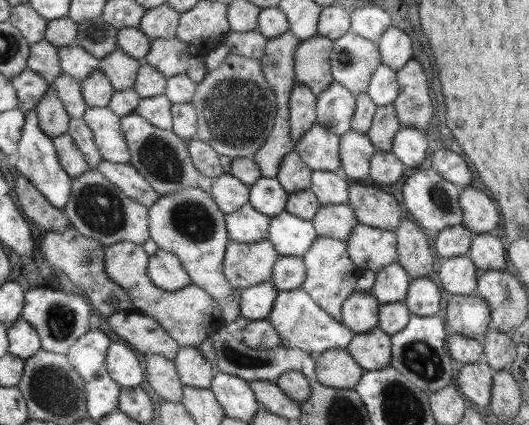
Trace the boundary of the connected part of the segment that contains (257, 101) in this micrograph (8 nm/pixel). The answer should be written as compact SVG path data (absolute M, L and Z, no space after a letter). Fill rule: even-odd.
M229 53L220 68L198 82L192 101L199 121L196 137L209 142L221 155L253 158L273 131L276 99L261 63L255 58Z

